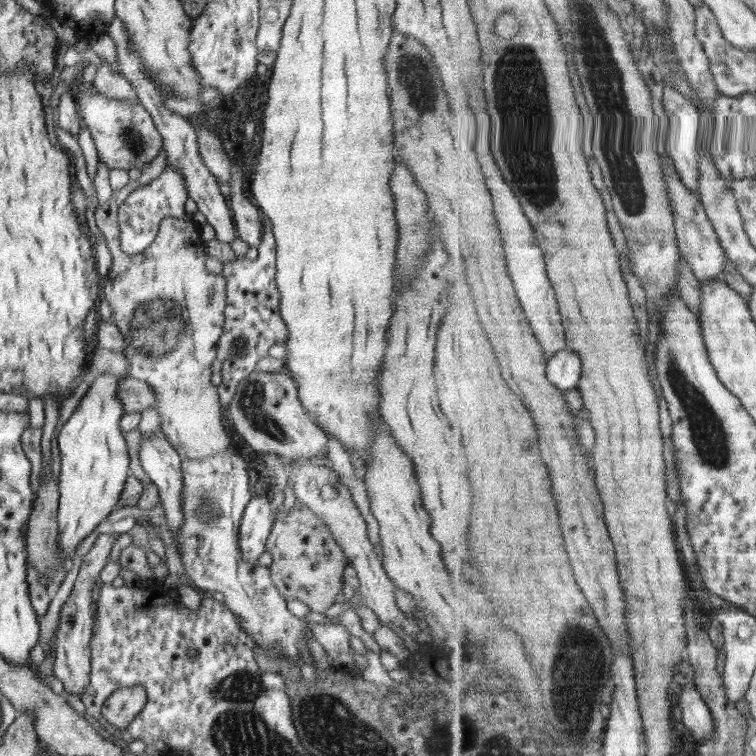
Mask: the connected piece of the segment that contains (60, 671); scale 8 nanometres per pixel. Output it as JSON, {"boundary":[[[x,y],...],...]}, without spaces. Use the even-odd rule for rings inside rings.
{"boundary":[[[116,533],[97,534],[94,546],[82,557],[72,593],[62,606],[58,636],[56,636],[56,659],[53,671],[63,683],[65,695],[76,694],[81,698],[80,694],[90,680],[90,640],[92,640],[93,634],[92,589],[98,580],[100,571],[109,562],[108,556],[110,556],[110,550],[112,550],[116,538]]]}

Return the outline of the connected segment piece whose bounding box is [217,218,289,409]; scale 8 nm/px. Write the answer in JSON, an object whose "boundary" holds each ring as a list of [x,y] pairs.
{"boundary":[[[264,218],[262,222],[264,222],[262,229],[264,229],[265,233],[262,236],[257,258],[252,261],[245,256],[238,256],[237,259],[233,259],[223,266],[221,283],[225,283],[227,286],[224,309],[225,323],[223,334],[220,335],[217,344],[217,358],[222,361],[220,372],[222,374],[222,383],[217,386],[217,391],[223,409],[226,409],[232,402],[234,393],[238,388],[238,383],[256,371],[256,363],[268,355],[268,350],[271,349],[271,346],[278,343],[286,343],[289,339],[288,327],[280,314],[281,294],[275,281],[277,246],[269,218]]]}

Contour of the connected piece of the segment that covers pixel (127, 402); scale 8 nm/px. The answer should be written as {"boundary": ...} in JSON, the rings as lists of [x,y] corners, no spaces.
{"boundary":[[[133,377],[123,378],[119,382],[117,397],[124,412],[140,413],[147,408],[155,408],[155,394],[148,382]]]}

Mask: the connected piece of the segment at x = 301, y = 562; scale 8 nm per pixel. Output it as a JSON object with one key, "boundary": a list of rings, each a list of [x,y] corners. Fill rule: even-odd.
{"boundary":[[[296,501],[288,513],[283,513],[283,504],[273,510],[275,521],[265,544],[272,555],[272,583],[285,600],[297,600],[313,612],[324,613],[341,600],[347,558],[324,521],[305,504]]]}

